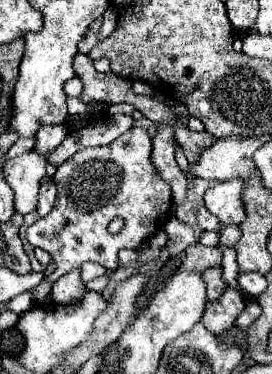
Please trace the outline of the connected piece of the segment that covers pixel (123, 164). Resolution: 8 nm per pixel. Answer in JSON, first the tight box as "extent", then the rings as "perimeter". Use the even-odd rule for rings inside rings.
{"extent":[27,127,171,303],"perimeter":[[[133,127],[115,143],[105,147],[87,147],[67,159],[53,177],[59,197],[53,211],[35,221],[27,229],[27,241],[33,247],[45,249],[57,269],[45,277],[35,289],[35,301],[45,303],[51,299],[51,285],[63,273],[79,267],[85,261],[101,263],[107,271],[117,269],[119,249],[137,249],[143,241],[155,235],[171,217],[171,187],[159,177],[151,163],[151,137],[147,129]],[[121,217],[125,227],[119,235],[111,235],[107,225],[111,219]]]}

